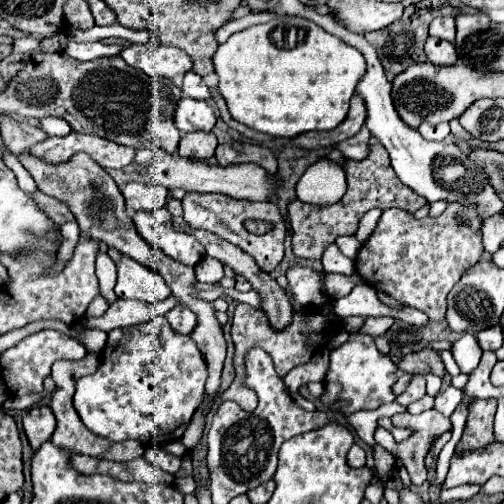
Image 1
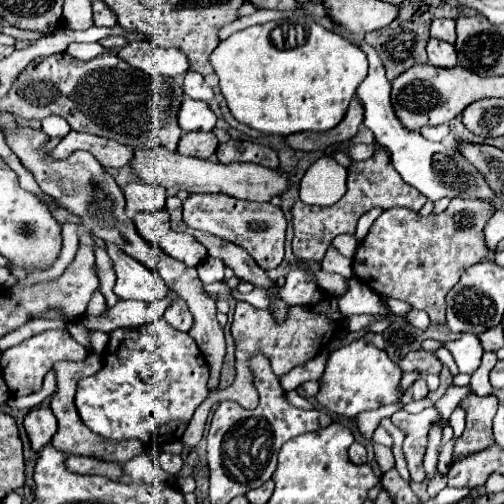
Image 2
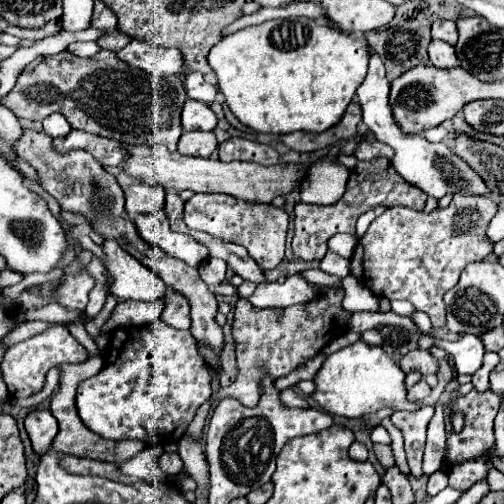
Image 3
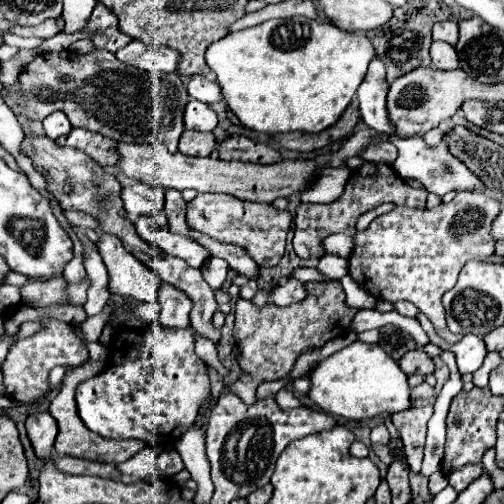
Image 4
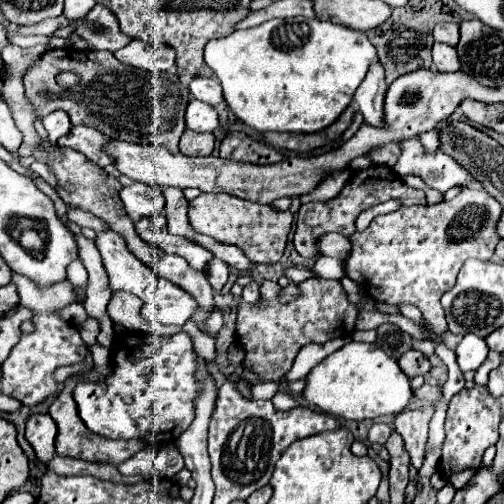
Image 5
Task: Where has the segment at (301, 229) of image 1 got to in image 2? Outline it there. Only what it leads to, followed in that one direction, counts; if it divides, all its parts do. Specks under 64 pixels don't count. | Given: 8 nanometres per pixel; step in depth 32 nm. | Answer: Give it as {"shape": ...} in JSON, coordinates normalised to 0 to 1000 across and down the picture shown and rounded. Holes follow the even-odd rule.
{"shape":[[[762,298],[746,302],[738,317],[722,321],[702,321],[690,333],[690,381],[659,409],[611,409],[611,405],[583,405],[579,409],[579,444],[583,444],[583,508],[595,516],[623,516],[635,520],[659,480],[663,468],[671,464],[702,464],[710,433],[754,409],[754,413],[782,413],[782,409],[802,409],[813,417],[833,417],[845,405],[849,393],[833,385],[825,373],[810,369],[794,345],[778,333],[774,313]]]}

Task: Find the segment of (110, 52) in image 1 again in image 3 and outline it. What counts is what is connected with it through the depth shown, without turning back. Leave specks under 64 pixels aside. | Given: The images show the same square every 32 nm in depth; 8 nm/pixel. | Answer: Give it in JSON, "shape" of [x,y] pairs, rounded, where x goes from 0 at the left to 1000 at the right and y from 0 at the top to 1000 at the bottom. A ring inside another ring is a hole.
{"shape":[[[147,83],[147,87],[135,91],[135,99],[139,99],[143,107],[151,107],[151,111],[175,115],[175,111],[190,107],[198,95],[194,95],[194,87],[187,87],[187,83]]]}

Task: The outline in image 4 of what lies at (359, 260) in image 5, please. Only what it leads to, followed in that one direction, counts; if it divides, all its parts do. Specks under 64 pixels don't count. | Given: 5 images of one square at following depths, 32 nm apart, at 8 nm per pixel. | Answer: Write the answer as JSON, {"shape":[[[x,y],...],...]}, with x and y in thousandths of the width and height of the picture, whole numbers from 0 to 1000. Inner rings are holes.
{"shape":[[[921,377],[901,389],[889,405],[869,405],[861,413],[810,413],[786,409],[778,421],[750,429],[734,440],[722,460],[706,460],[702,468],[702,496],[690,512],[690,544],[718,563],[738,587],[770,599],[817,599],[849,635],[861,643],[865,655],[885,651],[877,583],[889,579],[905,556],[913,532],[929,516],[968,516],[980,504],[984,472],[976,468],[976,440],[992,425],[992,405],[968,389],[964,377]]]}

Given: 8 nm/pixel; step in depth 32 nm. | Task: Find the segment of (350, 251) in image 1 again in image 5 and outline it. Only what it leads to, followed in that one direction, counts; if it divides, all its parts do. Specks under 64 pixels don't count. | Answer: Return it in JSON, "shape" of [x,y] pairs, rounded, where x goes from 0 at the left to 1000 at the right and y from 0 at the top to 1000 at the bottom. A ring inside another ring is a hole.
{"shape":[[[647,464],[647,468],[635,468],[627,480],[631,504],[679,512],[679,516],[683,508],[690,508],[690,492],[694,492],[694,476],[679,464]]]}

